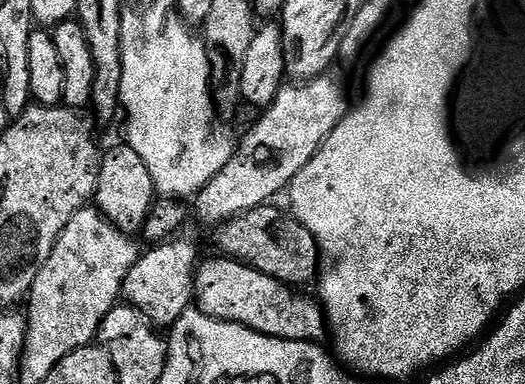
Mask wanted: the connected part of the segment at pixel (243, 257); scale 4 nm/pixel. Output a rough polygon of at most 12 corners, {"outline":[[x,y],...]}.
{"outline":[[273,206],[216,229],[222,257],[298,286],[318,279],[307,226]]}

